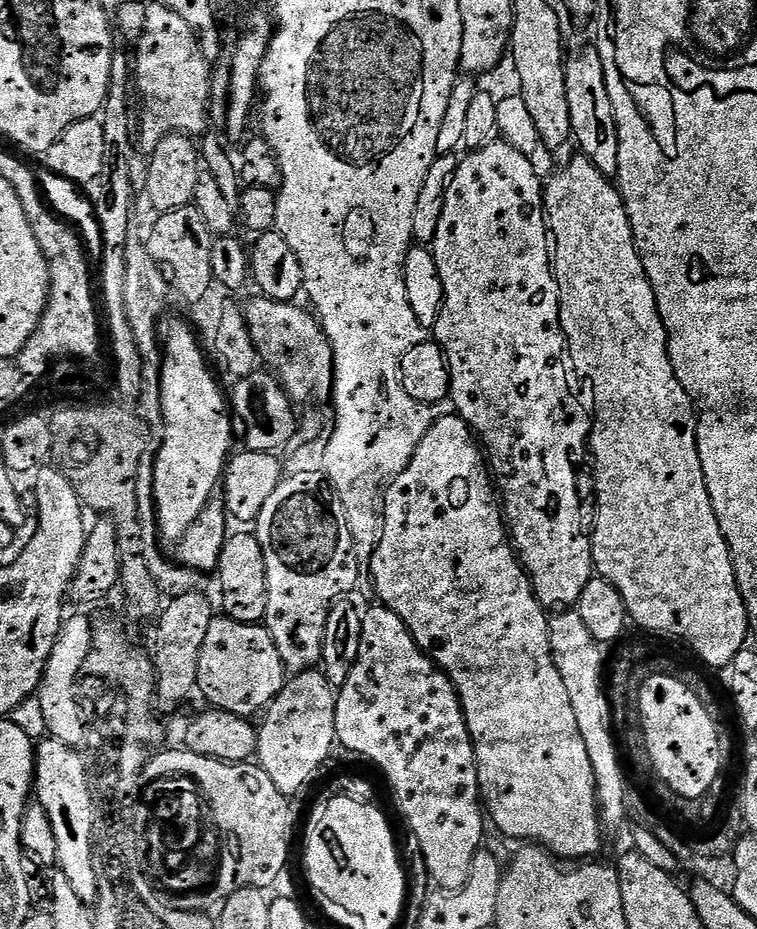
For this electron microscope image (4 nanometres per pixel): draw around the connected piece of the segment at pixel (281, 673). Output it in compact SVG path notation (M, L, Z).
M220 614L210 622L210 630L206 630L196 679L199 691L204 691L213 709L252 718L256 711L267 709L284 689L286 669L267 628L243 624Z

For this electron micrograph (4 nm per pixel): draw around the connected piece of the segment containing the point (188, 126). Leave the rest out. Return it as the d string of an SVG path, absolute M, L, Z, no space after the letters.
M161 2L148 4L146 26L138 44L134 84L140 87L144 99L144 113L138 116L138 148L150 154L162 138L204 132L208 124L210 63L188 22Z

